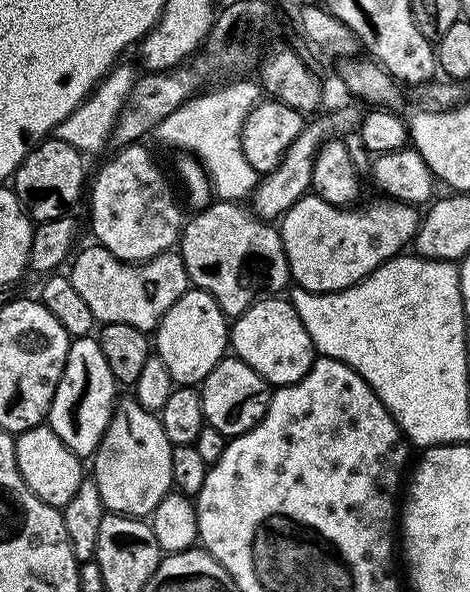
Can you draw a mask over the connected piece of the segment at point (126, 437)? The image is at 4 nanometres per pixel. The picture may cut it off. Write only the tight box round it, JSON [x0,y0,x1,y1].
[93,398,173,517]

